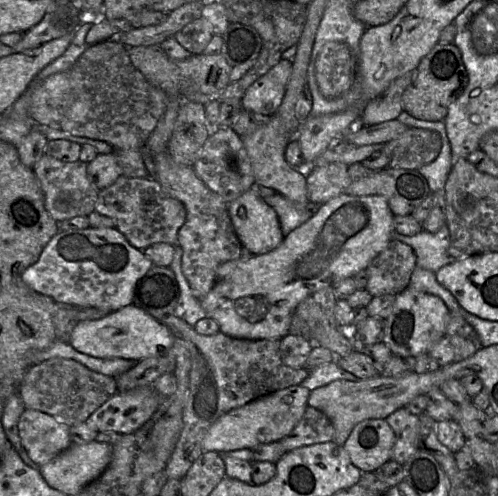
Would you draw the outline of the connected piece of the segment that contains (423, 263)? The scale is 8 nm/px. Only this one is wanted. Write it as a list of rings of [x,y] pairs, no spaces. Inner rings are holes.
[[[447,224],[436,233],[421,230],[416,235],[405,236],[394,231],[391,239],[411,246],[415,251],[416,266],[423,269],[436,273],[453,261],[448,253],[450,234]]]

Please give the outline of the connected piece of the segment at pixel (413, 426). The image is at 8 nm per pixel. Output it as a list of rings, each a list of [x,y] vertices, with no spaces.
[[[402,407],[385,419],[394,431],[391,459],[404,465],[418,450],[419,416]]]

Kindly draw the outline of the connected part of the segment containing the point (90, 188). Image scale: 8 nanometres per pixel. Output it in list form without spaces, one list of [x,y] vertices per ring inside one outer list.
[[[44,153],[35,164],[33,171],[43,193],[45,209],[57,222],[77,216],[89,216],[95,210],[100,190],[87,176],[87,163],[63,162]]]

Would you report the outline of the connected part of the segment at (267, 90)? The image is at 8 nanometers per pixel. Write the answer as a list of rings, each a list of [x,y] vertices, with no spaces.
[[[280,60],[249,86],[241,100],[241,108],[264,116],[274,115],[283,100],[291,73],[292,63]]]

